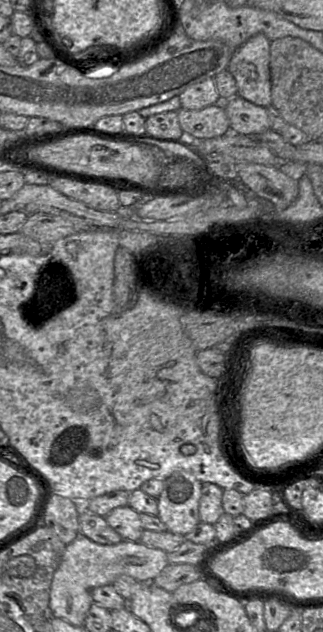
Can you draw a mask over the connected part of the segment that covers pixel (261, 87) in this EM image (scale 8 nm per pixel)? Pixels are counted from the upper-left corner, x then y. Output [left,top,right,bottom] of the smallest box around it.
[227,33,272,108]

